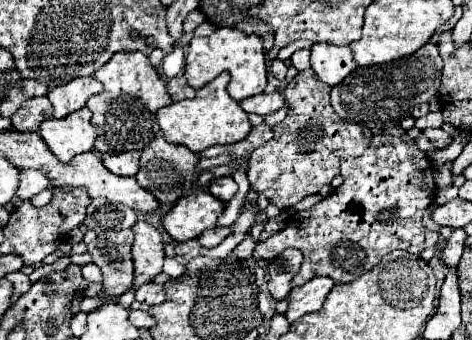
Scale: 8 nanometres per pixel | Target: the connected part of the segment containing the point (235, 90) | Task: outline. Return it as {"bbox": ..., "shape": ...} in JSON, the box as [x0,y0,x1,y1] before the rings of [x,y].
{"bbox":[185,27,267,101],"shape":[[[221,27],[215,29],[207,37],[193,37],[189,43],[189,53],[185,57],[185,71],[187,83],[193,89],[201,89],[209,81],[213,81],[223,71],[231,73],[229,81],[229,95],[235,101],[243,101],[247,97],[263,93],[267,85],[267,71],[265,71],[265,51],[263,51],[263,39],[259,35],[247,35],[239,29]]]}

